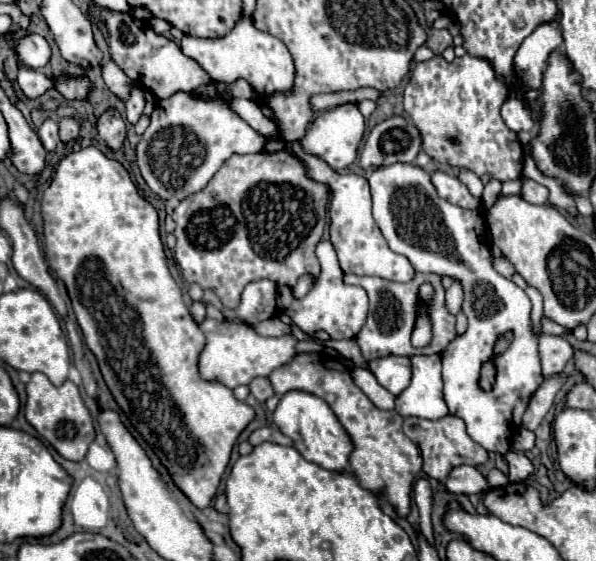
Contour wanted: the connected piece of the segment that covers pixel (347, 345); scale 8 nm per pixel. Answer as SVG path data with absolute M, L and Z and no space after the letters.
M354 338L338 341L333 339L321 341L320 339L317 339L317 341L323 346L335 349L342 357L346 357L346 359L350 361L352 360L356 367L369 370L368 363L363 359L360 348Z

